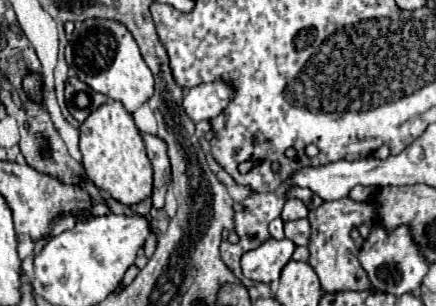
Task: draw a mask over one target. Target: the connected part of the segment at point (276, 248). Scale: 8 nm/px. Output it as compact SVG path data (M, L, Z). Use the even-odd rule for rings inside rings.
M268 238L264 244L260 244L258 248L242 256L240 260L242 274L254 282L276 284L282 268L292 258L294 248L296 246L288 238L282 238L282 240Z

